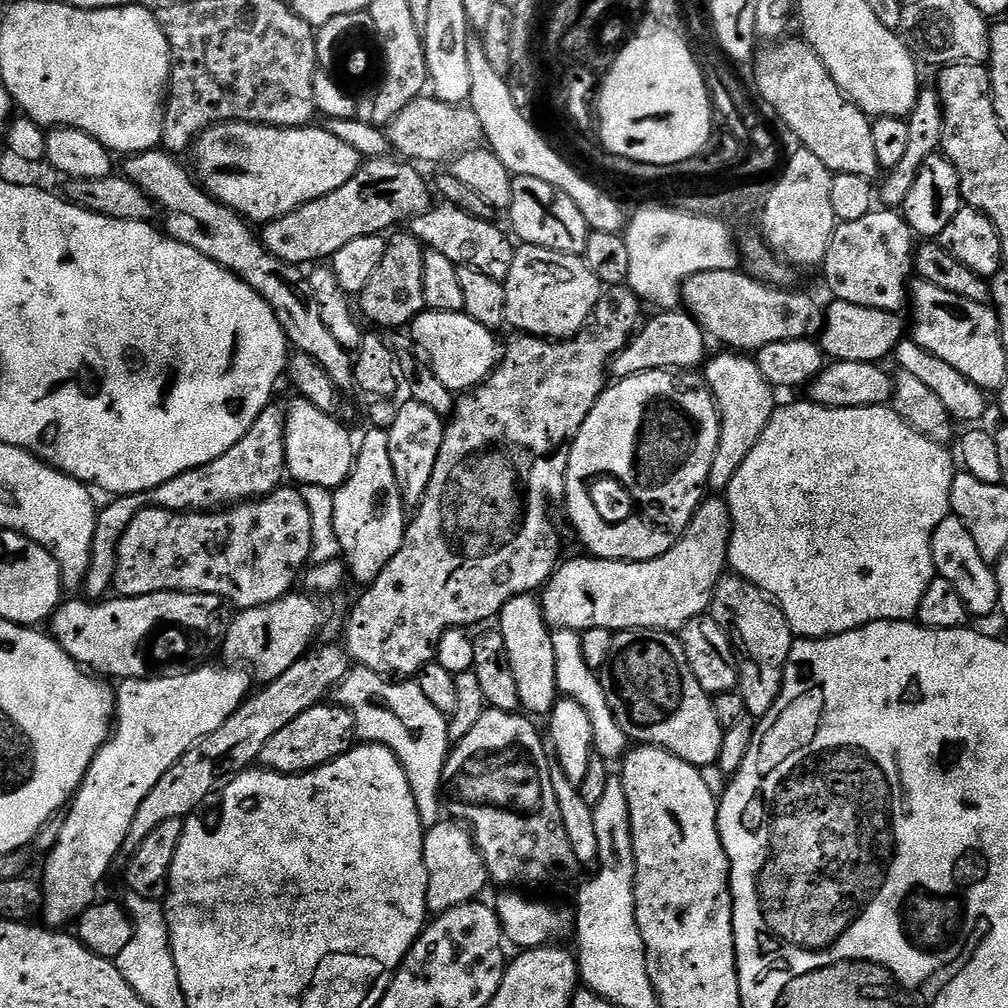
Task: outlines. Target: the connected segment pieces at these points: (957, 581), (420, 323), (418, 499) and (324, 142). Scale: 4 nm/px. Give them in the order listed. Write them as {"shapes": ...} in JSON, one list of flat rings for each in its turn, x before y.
{"shapes":[[[949,514,934,531,932,531,932,561,936,567,936,576,950,582,958,592,958,598,967,606,973,617,988,616,997,611,999,602,999,588,996,573,978,554,970,532,966,530,963,520]],[[425,310,412,321,410,339,434,370,438,382,453,394,463,394,484,383,498,363,497,333,474,322,464,312,433,312]],[[408,398,396,412,392,425,387,425,389,434,390,459,397,475,398,486,405,505,418,506,424,500,426,490,430,486,430,478,434,474,434,462,438,462,438,450,442,446,445,417,438,415,430,406,422,406,422,402]],[[226,120,222,124,214,124,201,132,194,141,194,172,198,183,209,196,219,204,232,208,245,221,257,220,257,225,263,226,269,220,282,218,298,206,338,190,338,186,350,182,350,178,354,178,360,169,362,157,354,146,348,146,342,142,342,138,334,138,327,127,316,127,275,128,269,124,248,124,245,120]]]}

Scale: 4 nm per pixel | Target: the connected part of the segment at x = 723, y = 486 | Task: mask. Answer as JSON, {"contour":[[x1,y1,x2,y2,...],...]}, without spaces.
{"contour":[[724,350,721,356,707,361,702,368,702,379,708,385,716,400,716,409,720,412,720,437,718,450,714,450,714,462,710,462,708,488,713,493,727,493,734,474,738,474,738,466,746,462,746,454,754,450,758,438,766,430,770,418,776,412,778,401,767,378,758,370,755,359,732,350]]}

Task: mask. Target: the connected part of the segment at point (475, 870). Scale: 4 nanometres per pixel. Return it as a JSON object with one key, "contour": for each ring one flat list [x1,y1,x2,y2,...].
{"contour":[[448,818,433,824,424,833,424,861,428,875,426,902,429,913,439,914,454,910,454,906,471,904,484,887,489,887,488,865,476,845,471,831,463,823]]}

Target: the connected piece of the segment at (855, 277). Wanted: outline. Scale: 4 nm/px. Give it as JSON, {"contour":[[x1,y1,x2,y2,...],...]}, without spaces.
{"contour":[[873,210,867,212,862,218,858,218,854,222,843,222,837,227,835,234,830,238,830,250,826,250,826,258,822,265,824,271,824,280,828,283,828,288,833,293,831,294,837,300,845,300,846,302,854,302,854,306,870,306,878,310,886,310,887,312,899,313,900,307,907,305,910,300,910,279,914,272,914,233,908,221,904,219,903,215,896,210]]}

